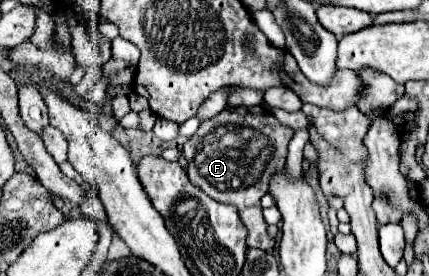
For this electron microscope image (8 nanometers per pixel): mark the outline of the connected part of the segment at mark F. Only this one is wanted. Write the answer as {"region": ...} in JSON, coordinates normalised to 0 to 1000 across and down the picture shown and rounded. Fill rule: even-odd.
{"region":[[[529,384],[524,399],[515,399],[506,420],[497,420],[492,435],[478,435],[469,442],[464,471],[431,514],[427,529],[427,565],[436,572],[441,587],[441,609],[436,609],[436,638],[441,652],[464,674],[478,703],[487,703],[497,725],[506,732],[520,732],[520,739],[548,739],[557,754],[557,775],[562,775],[562,797],[576,812],[576,833],[580,833],[580,862],[576,862],[576,884],[585,899],[608,899],[608,906],[622,906],[622,899],[636,899],[641,891],[641,862],[627,855],[622,841],[622,804],[613,783],[599,783],[608,768],[608,710],[618,710],[627,696],[627,645],[641,616],[655,616],[664,601],[664,565],[669,565],[669,522],[674,522],[674,493],[683,486],[683,471],[674,457],[660,457],[622,391],[613,384],[594,384],[590,399],[580,391],[538,391]],[[599,543],[641,543],[622,616],[608,630],[604,659],[599,659]]]}

